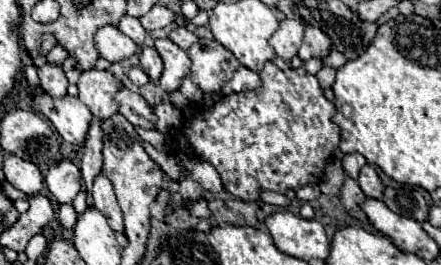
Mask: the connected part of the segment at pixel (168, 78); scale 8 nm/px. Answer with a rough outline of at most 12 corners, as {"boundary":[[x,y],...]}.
{"boundary":[[155,39],[165,63],[159,85],[165,91],[179,87],[189,75],[191,61],[171,39]]}

